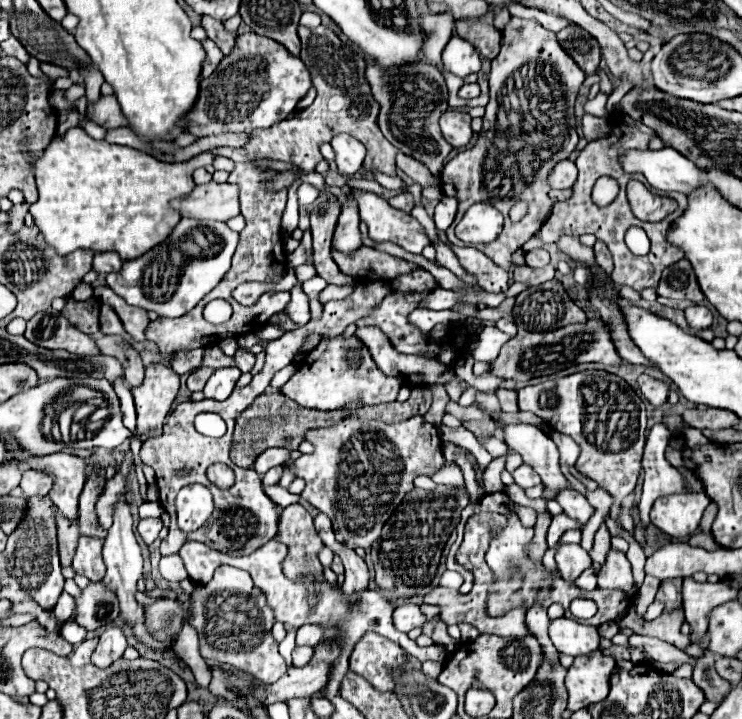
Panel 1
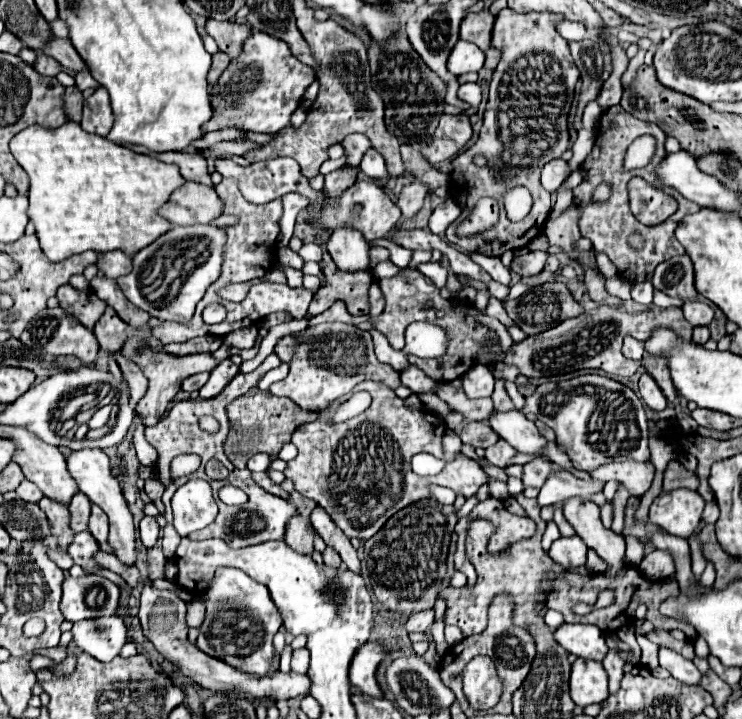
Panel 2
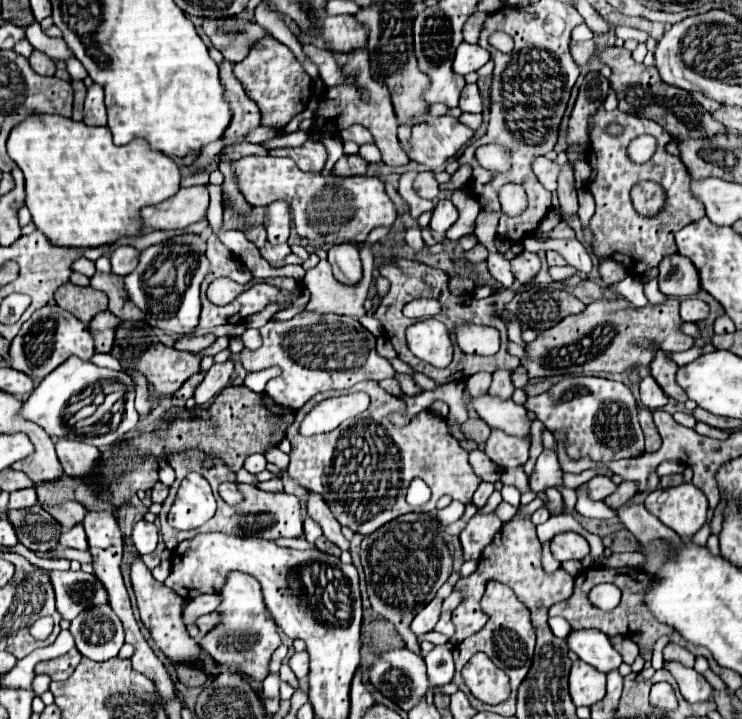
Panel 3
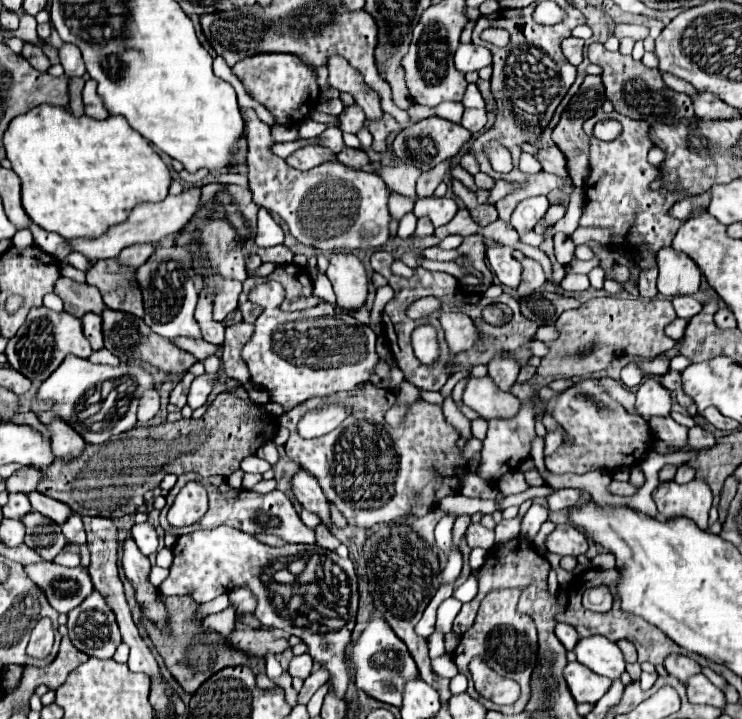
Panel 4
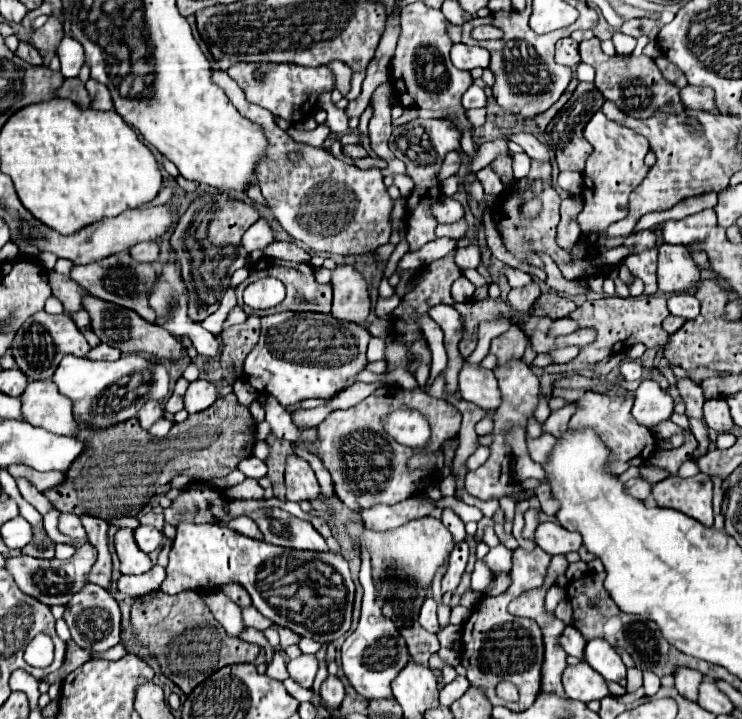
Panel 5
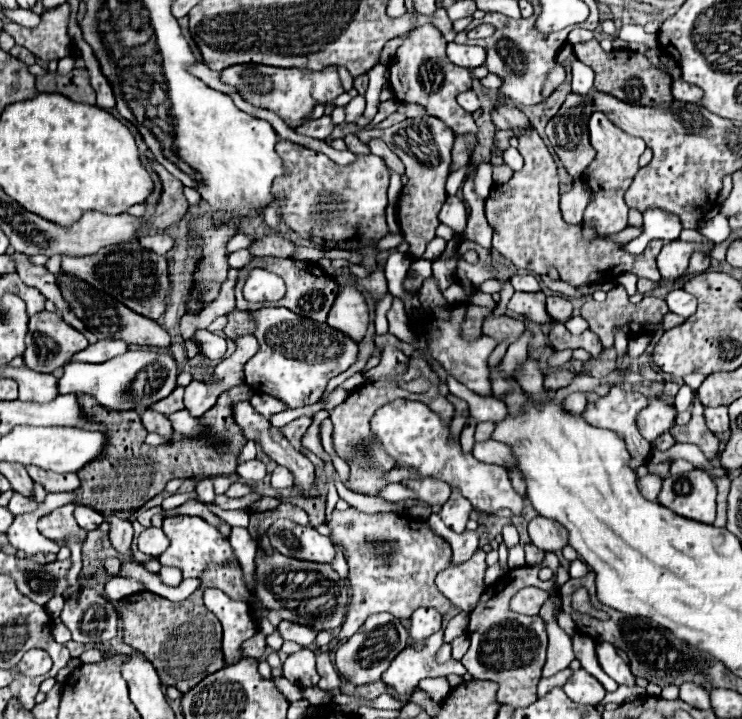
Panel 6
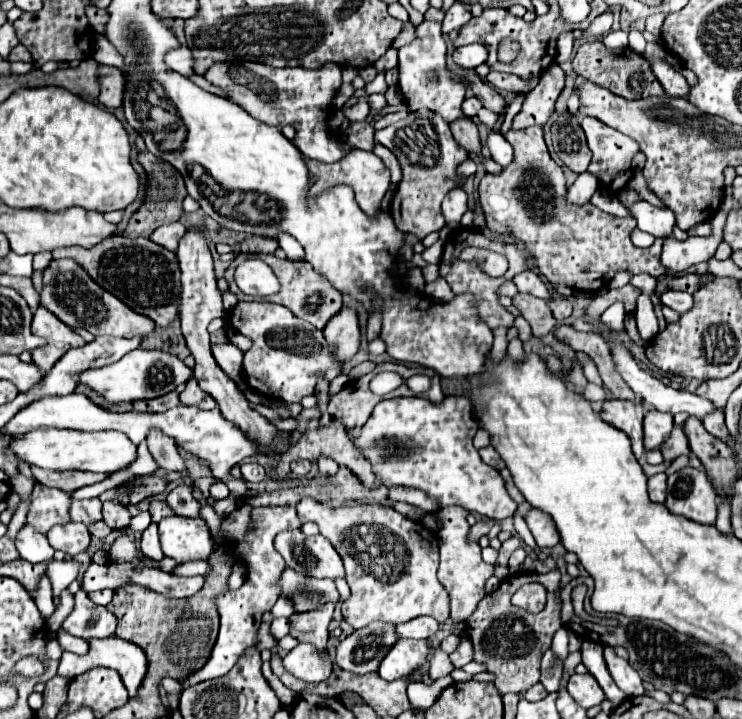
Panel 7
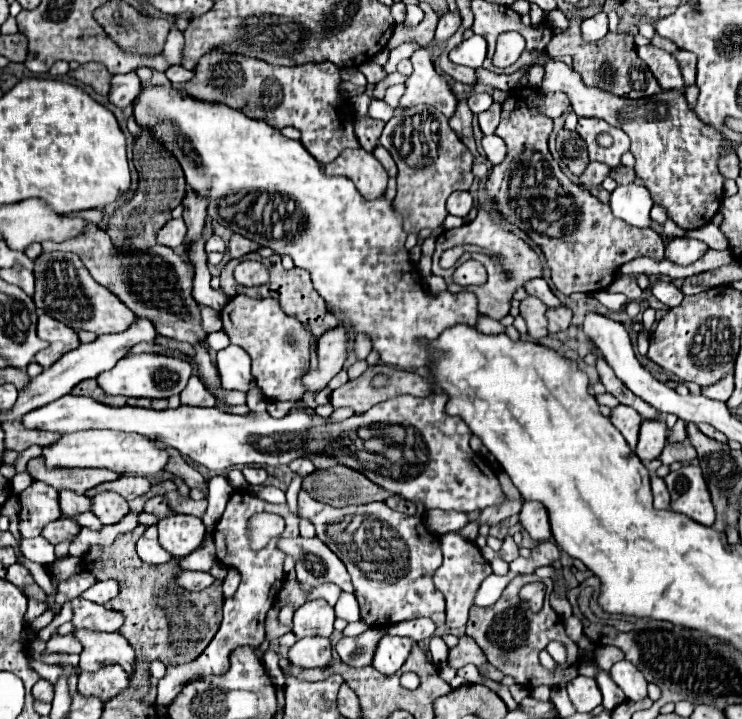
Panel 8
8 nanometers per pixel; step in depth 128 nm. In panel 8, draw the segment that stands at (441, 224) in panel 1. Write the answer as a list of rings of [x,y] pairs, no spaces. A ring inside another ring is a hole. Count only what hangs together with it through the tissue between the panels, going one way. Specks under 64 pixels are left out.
[[[452,192],[446,202],[446,210],[452,216],[464,218],[472,210],[472,196],[468,192]]]

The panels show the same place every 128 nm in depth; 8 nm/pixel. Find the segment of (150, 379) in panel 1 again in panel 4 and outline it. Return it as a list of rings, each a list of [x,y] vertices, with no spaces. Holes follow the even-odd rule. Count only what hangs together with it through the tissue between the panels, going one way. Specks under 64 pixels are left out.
[[[106,308],[102,312],[102,332],[104,332],[104,348],[108,348],[122,362],[132,362],[132,360],[148,362],[150,366],[154,366],[154,368],[170,374],[170,376],[186,374],[190,370],[190,366],[198,362],[192,354],[176,348],[168,338],[162,338],[162,336],[154,334],[150,330],[150,326],[146,326],[144,320],[136,318],[134,314],[114,312],[114,310]]]

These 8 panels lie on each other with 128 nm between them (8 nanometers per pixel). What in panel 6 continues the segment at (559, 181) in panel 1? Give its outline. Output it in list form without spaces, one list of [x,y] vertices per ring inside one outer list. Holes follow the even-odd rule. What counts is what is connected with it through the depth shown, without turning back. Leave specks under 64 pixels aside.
[[[508,148],[508,150],[504,152],[504,162],[506,162],[512,170],[522,170],[522,166],[524,166],[524,160],[522,160],[522,156],[520,156],[520,152],[518,152],[516,148]]]

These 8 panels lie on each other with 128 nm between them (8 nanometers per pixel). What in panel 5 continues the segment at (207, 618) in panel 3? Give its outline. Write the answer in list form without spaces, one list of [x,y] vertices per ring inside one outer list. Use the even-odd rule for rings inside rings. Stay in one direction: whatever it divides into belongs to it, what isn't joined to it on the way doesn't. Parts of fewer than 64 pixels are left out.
[[[246,628],[246,630],[242,630],[242,636],[238,636],[238,638],[240,638],[240,640],[246,640],[246,642],[254,642],[254,644],[262,646],[266,652],[267,664],[273,660],[275,652],[272,650],[268,640],[264,638],[264,634],[262,634],[260,630],[256,630],[256,628]]]

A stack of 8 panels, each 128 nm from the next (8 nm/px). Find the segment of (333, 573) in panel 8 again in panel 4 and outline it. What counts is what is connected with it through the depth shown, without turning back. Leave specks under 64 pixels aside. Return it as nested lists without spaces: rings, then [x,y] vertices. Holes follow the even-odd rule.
[[[194,472],[178,476],[178,482],[174,484],[174,488],[166,496],[166,506],[164,506],[162,514],[160,514],[160,526],[164,528],[166,534],[174,534],[174,536],[182,536],[182,534],[194,532],[194,530],[206,530],[206,528],[212,530],[216,526],[234,526],[234,528],[238,528],[242,532],[248,532],[248,534],[276,534],[276,536],[288,540],[292,544],[314,544],[316,542],[314,532],[302,524],[302,520],[300,520],[294,504],[280,490],[274,490],[274,492],[268,492],[268,494],[256,494],[256,492],[248,492],[248,490],[242,490],[242,488],[228,486],[226,484],[226,478],[222,478],[222,476],[202,478],[202,476],[194,474]],[[188,480],[198,480],[198,482],[202,482],[206,486],[208,498],[210,498],[210,506],[208,506],[208,512],[200,518],[200,522],[196,522],[196,524],[192,524],[188,528],[172,528],[166,522],[166,512],[172,506],[172,502],[176,498],[176,494],[180,492],[180,488]]]

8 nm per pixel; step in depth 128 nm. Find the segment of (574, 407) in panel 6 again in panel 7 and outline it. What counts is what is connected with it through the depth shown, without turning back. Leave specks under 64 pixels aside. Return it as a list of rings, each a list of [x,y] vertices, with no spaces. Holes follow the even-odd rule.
[[[592,382],[586,384],[586,388],[580,392],[580,396],[582,396],[584,400],[590,400],[590,402],[594,402],[594,400],[608,400],[604,388],[598,386],[598,384],[592,384]]]

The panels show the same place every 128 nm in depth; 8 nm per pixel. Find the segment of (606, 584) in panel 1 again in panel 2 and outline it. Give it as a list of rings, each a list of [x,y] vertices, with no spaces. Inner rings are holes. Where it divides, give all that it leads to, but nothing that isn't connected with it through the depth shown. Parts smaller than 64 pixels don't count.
[[[568,498],[562,506],[564,518],[574,526],[576,534],[598,552],[598,556],[608,564],[602,572],[608,578],[616,578],[628,566],[624,564],[624,538],[606,530],[600,522],[600,508],[594,502],[582,498]]]

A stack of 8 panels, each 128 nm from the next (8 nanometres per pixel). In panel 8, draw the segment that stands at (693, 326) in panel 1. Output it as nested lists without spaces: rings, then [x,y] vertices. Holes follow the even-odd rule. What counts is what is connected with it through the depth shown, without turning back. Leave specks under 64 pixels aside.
[[[656,282],[656,284],[652,284],[650,290],[652,290],[652,294],[654,294],[660,302],[664,302],[664,304],[670,306],[670,308],[682,304],[684,294],[682,294],[672,282]]]

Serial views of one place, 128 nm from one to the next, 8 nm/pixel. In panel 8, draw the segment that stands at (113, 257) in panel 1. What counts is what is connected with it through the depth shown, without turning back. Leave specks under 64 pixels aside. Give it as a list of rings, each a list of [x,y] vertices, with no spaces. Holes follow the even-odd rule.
[[[182,218],[170,220],[160,232],[158,232],[158,244],[170,246],[170,248],[180,248],[186,236],[186,224]]]

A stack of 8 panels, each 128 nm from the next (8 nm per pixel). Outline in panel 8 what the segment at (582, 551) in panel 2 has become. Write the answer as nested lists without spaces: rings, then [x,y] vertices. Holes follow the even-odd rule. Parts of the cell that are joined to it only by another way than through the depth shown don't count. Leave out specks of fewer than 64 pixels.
[[[524,502],[520,510],[520,524],[538,542],[546,542],[552,538],[548,512],[540,502]]]

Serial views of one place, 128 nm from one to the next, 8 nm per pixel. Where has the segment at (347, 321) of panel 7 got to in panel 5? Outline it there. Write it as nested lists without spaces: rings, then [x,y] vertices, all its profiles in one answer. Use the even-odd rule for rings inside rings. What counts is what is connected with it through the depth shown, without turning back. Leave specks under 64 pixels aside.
[[[350,264],[332,270],[332,316],[348,322],[366,322],[370,314],[370,296],[364,276]]]

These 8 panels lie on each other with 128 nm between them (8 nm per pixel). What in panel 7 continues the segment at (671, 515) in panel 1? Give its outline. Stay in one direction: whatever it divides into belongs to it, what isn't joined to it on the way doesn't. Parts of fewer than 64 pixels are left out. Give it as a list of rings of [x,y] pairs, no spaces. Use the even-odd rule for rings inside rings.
[[[684,468],[668,476],[668,498],[664,506],[678,516],[700,524],[716,522],[718,494],[708,480],[706,472],[696,468]]]

